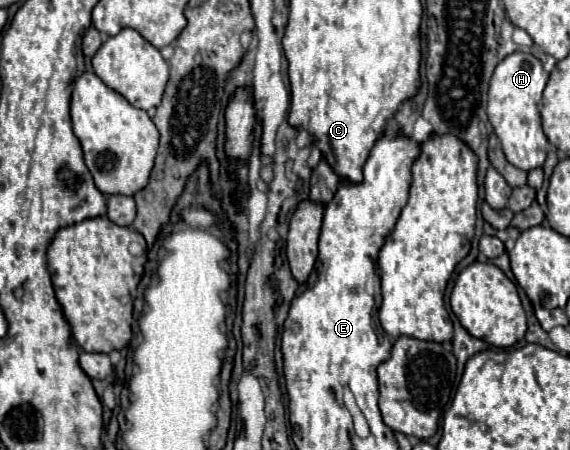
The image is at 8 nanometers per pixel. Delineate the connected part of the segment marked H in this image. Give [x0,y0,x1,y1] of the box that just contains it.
[487,53,549,171]

